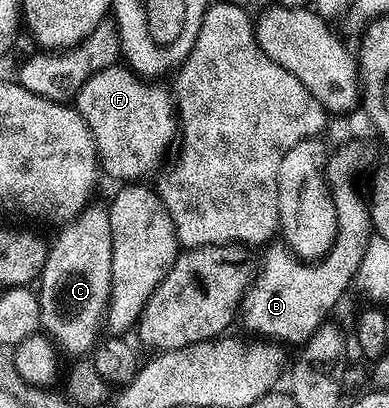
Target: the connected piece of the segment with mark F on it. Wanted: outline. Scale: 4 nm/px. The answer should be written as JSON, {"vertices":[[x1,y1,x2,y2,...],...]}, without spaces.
{"vertices":[[116,64,89,76,73,99,74,109,85,120,89,132,95,141,95,153,98,165,111,178,119,180,143,180,150,170,159,166,159,161,167,154,171,145,176,145,177,135,180,133,179,115,175,109,175,99,172,91,167,90,160,83,135,73,134,70,123,64]]}

